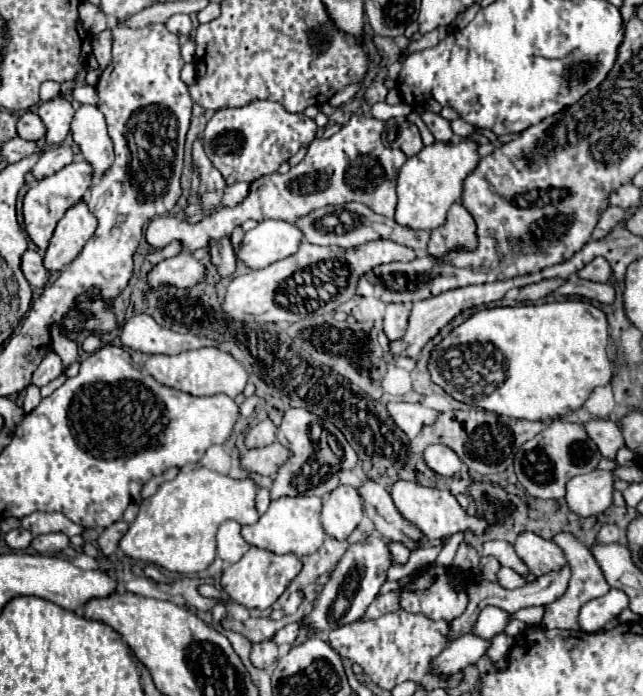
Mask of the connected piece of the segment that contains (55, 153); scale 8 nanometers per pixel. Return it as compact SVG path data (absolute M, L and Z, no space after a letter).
M58 146L58 148L52 148L52 150L44 150L40 160L32 168L32 174L38 180L42 180L42 178L58 172L60 168L64 168L66 164L72 164L72 162L74 162L74 152L68 146Z

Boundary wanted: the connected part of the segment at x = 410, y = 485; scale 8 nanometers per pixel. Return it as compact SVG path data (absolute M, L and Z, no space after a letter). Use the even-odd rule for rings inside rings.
M398 480L388 488L396 510L408 520L412 522L424 536L428 536L430 540L438 540L442 536L452 536L460 530L472 530L476 534L482 534L488 528L488 522L478 518L478 516L468 516L466 510L460 508L458 500L448 492L448 490L440 490L440 488L428 488L422 486L418 482L412 480Z

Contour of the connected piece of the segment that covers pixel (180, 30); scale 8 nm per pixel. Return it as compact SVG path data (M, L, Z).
M174 14L174 16L168 18L166 28L172 34L178 34L178 36L190 36L190 32L192 32L192 20L190 20L188 14Z

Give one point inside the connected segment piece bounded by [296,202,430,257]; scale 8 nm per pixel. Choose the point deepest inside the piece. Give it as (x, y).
(349, 225)

